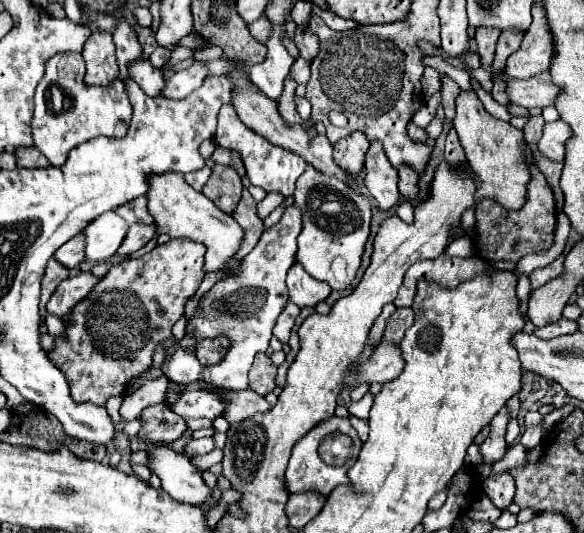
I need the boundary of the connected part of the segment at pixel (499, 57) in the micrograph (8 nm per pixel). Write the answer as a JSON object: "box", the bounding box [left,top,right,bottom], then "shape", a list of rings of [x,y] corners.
{"box":[491,30,523,74],"shape":[[[507,30],[507,34],[501,34],[501,36],[499,36],[495,60],[493,60],[493,66],[491,66],[491,72],[493,72],[493,74],[503,72],[505,60],[511,56],[511,52],[515,52],[515,50],[519,48],[521,38],[523,38],[523,36],[521,36],[521,34],[513,34],[513,30]]]}

